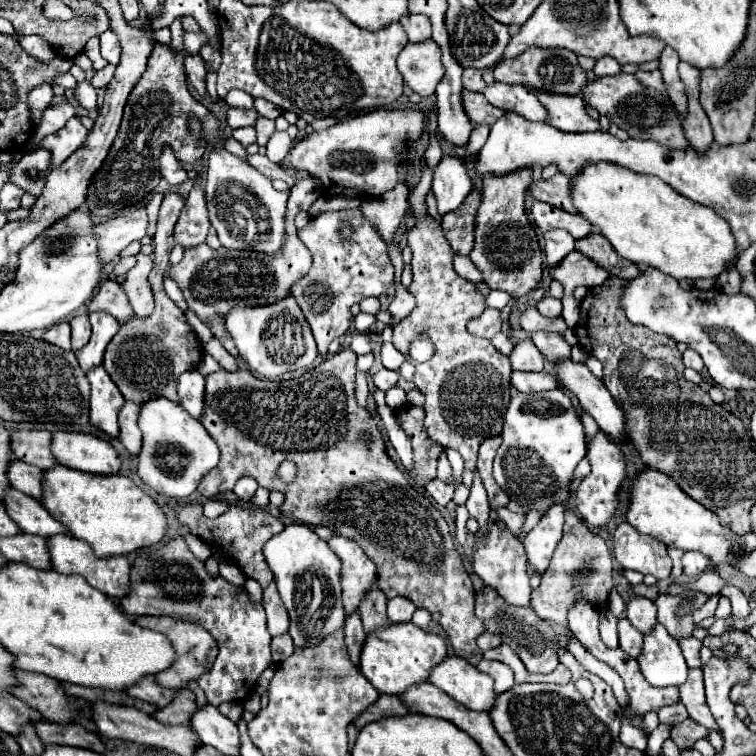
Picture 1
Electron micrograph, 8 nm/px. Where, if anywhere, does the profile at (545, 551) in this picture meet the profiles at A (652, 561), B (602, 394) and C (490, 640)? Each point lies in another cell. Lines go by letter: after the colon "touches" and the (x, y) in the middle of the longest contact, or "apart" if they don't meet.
A: apart
B: apart
C: apart

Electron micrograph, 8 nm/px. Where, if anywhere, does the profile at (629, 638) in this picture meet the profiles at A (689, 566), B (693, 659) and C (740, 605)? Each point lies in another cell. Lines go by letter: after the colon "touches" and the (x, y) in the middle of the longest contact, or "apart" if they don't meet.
A: apart
B: apart
C: apart

